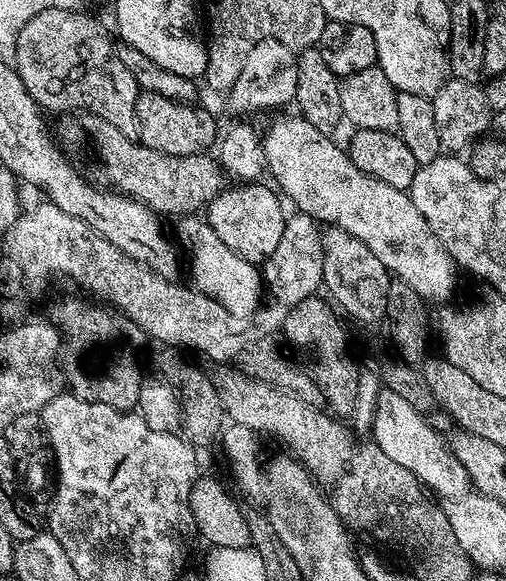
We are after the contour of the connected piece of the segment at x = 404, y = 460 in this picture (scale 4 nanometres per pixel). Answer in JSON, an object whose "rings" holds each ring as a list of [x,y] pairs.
{"rings":[[[381,388],[370,428],[371,434],[374,433],[373,444],[380,447],[388,459],[393,459],[400,467],[412,471],[419,482],[432,493],[434,491],[450,499],[448,501],[462,500],[472,489],[467,471],[451,452],[445,438],[441,438],[423,417],[425,416],[418,409],[405,402],[396,391]]]}

